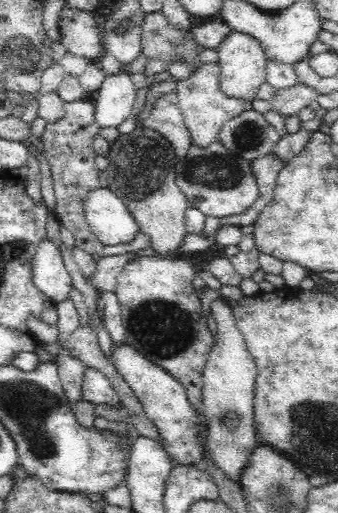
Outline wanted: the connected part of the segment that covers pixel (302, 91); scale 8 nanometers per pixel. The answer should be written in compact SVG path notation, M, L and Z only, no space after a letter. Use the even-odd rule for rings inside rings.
M297 83L289 88L276 89L271 100L270 110L278 112L284 119L300 115L303 108L309 107L320 94L310 86Z

